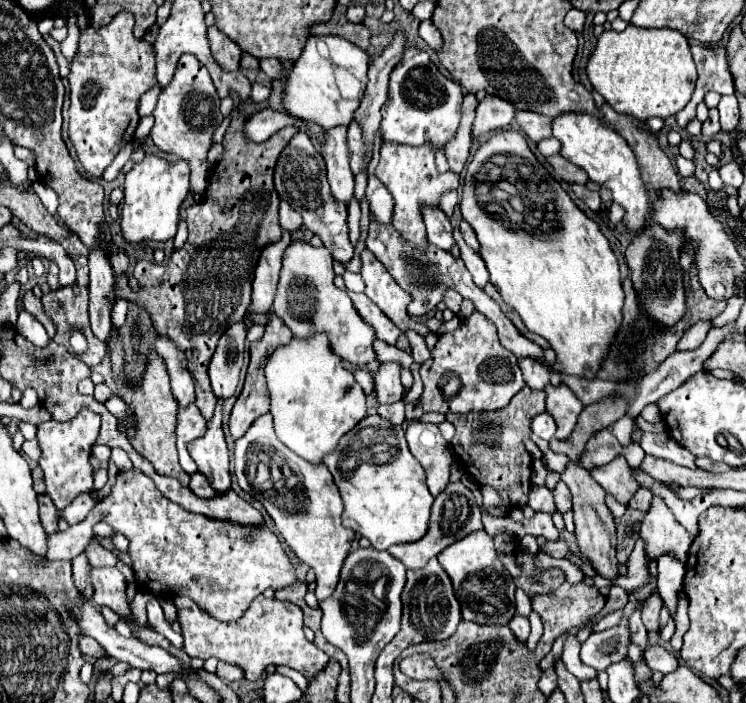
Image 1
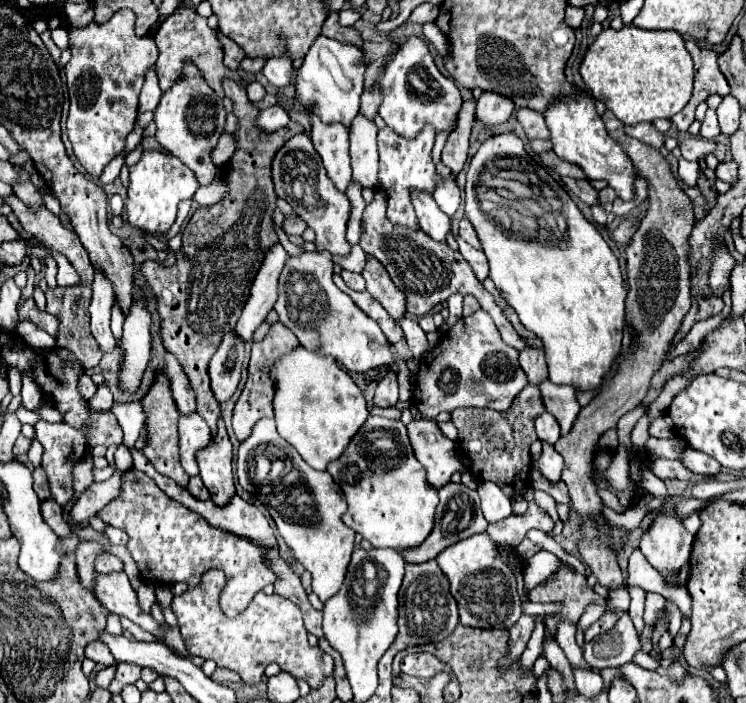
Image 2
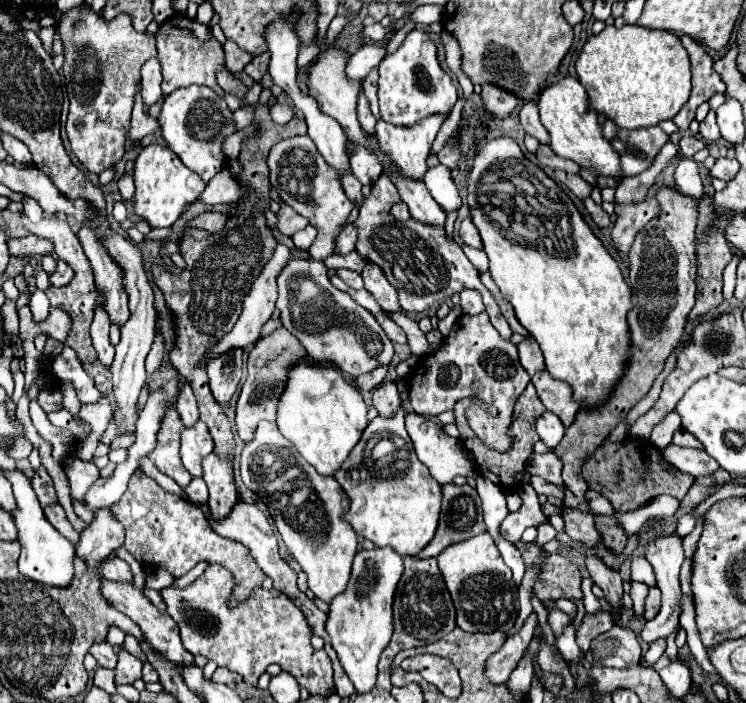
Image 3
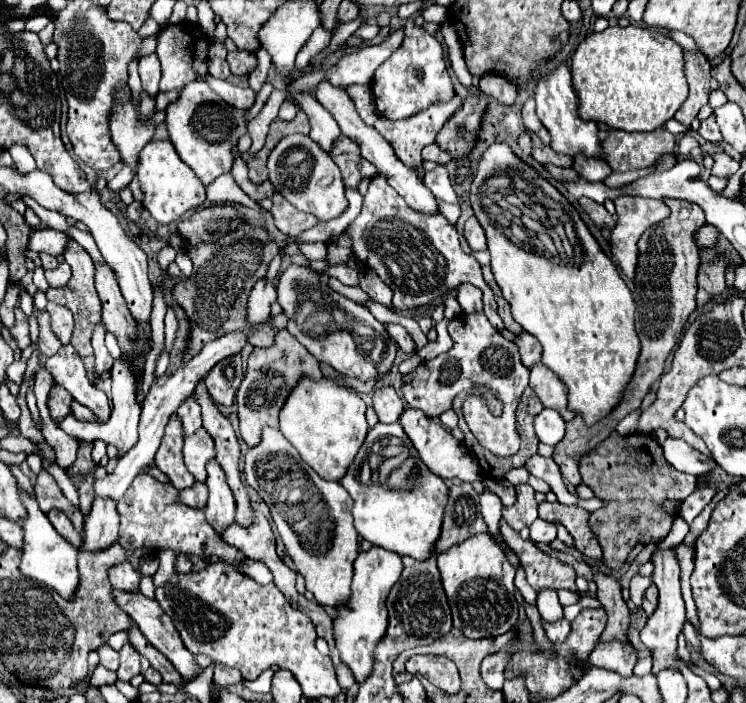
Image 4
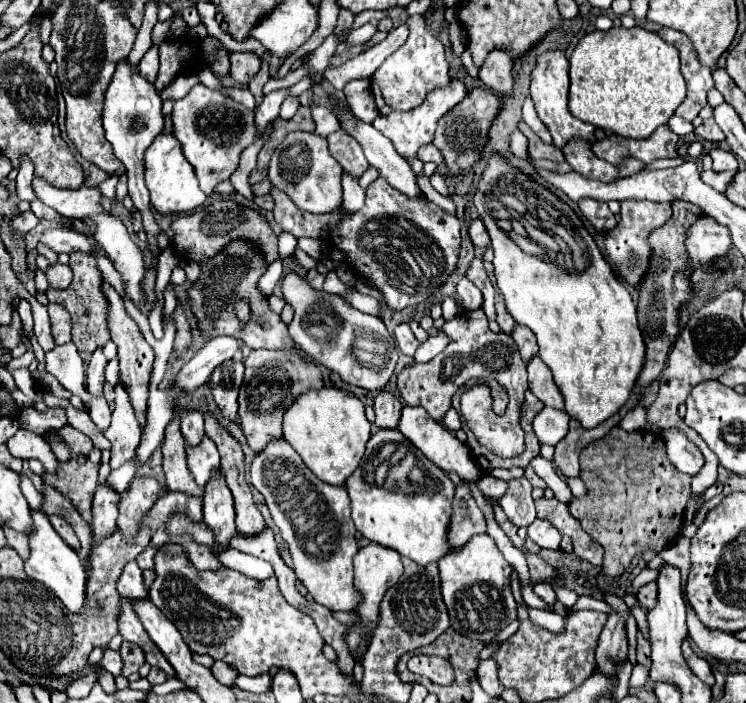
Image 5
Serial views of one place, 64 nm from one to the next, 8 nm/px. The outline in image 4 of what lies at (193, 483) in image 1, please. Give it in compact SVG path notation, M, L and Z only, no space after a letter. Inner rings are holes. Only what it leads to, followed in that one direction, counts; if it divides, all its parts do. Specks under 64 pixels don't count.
M196 482L194 488L180 490L180 504L188 504L190 508L204 508L206 500L208 500L208 490L206 484L202 482Z

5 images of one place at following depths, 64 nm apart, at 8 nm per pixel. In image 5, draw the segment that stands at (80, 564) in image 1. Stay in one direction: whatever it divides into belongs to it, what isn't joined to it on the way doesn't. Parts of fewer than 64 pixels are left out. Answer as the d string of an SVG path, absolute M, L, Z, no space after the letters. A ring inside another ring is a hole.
M98 482L98 488L94 492L92 502L92 532L96 544L110 536L116 530L116 518L118 518L118 502L120 494L114 488L108 488L108 482Z

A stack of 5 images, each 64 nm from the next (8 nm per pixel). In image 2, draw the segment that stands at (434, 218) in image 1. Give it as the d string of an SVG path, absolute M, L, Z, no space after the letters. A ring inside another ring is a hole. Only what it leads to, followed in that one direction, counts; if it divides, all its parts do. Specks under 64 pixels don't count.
M416 192L416 196L412 196L412 206L420 228L434 240L446 242L446 234L450 232L450 218L438 208L434 198L428 196L428 192Z

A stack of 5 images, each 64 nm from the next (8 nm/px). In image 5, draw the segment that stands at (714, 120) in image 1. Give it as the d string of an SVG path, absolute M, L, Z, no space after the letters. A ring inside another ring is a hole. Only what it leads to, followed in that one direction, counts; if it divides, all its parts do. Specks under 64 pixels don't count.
M712 118L704 120L704 124L698 126L694 132L696 132L696 136L700 136L702 140L708 140L708 142L722 142L726 138L724 132L718 128L718 124Z

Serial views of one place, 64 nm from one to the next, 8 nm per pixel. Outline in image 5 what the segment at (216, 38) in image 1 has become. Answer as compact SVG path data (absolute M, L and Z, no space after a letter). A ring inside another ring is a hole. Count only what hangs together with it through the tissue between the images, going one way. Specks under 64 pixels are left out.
M234 52L230 56L230 76L238 82L238 84L248 84L260 70L262 60L252 54L252 52Z

